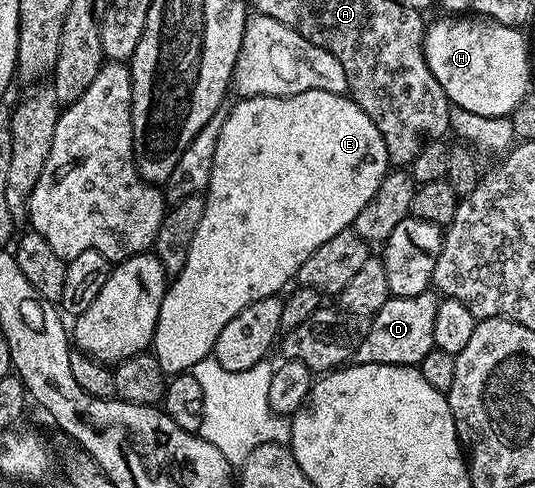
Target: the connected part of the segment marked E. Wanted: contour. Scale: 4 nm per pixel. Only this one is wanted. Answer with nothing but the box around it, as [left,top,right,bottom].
[151,89,390,375]

